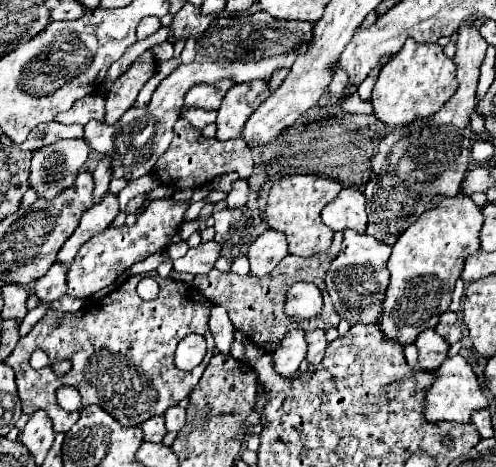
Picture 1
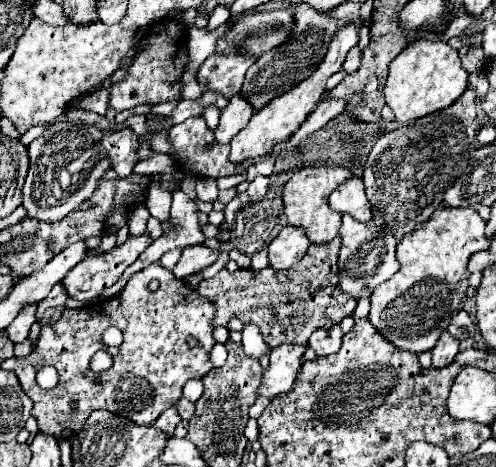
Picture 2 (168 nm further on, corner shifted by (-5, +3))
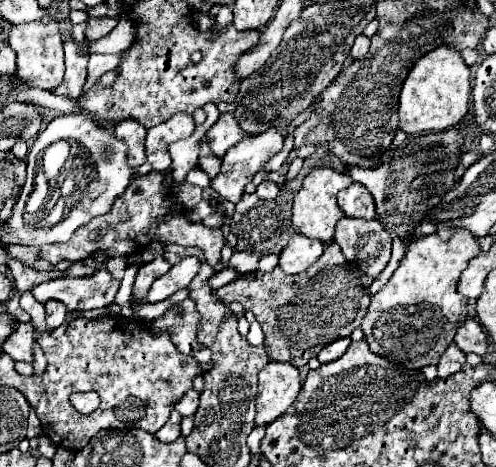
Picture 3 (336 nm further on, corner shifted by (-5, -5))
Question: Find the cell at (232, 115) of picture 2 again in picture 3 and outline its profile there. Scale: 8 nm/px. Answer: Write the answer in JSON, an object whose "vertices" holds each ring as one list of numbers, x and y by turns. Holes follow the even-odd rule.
{"vertices":[[220,114,216,124,206,132,206,140,214,152,214,156,222,158,226,150,234,144,238,144,246,134,238,128,238,122,234,120,234,114]]}

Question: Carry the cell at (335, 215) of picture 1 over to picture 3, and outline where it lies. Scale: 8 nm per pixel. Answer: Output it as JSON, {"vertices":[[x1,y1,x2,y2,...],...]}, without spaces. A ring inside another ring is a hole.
{"vertices":[[354,182,350,188,338,192,338,204,344,210,344,214,352,216,352,218,372,220,376,214,372,194,358,182]]}

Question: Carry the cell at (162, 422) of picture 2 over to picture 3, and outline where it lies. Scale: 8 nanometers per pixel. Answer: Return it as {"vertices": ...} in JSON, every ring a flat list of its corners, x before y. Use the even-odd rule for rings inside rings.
{"vertices":[[172,410,170,420,154,436,162,442,174,442,180,436,180,420,182,420,182,416,176,410]]}

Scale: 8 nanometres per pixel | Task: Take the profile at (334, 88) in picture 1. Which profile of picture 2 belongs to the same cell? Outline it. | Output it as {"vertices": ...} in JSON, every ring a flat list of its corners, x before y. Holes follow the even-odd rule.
{"vertices":[[354,46,354,48,348,52,348,56,346,56,344,72,346,72,346,74,352,74,352,72,358,70,358,66,360,66,360,52,358,52,358,48]]}

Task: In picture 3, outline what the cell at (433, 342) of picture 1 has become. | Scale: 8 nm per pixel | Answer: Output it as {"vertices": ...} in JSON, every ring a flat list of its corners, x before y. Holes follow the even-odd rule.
{"vertices":[[452,342,446,352,442,354,440,362,438,362,438,376,446,378,446,376,452,376,456,374,462,366,466,364,466,354]]}

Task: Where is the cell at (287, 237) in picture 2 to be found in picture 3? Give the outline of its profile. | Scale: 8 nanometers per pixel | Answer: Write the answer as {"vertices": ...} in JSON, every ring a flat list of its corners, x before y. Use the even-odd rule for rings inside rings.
{"vertices":[[294,234,288,246,280,254,280,268,286,274,300,274,308,266,312,266,324,252,326,244,302,234]]}

